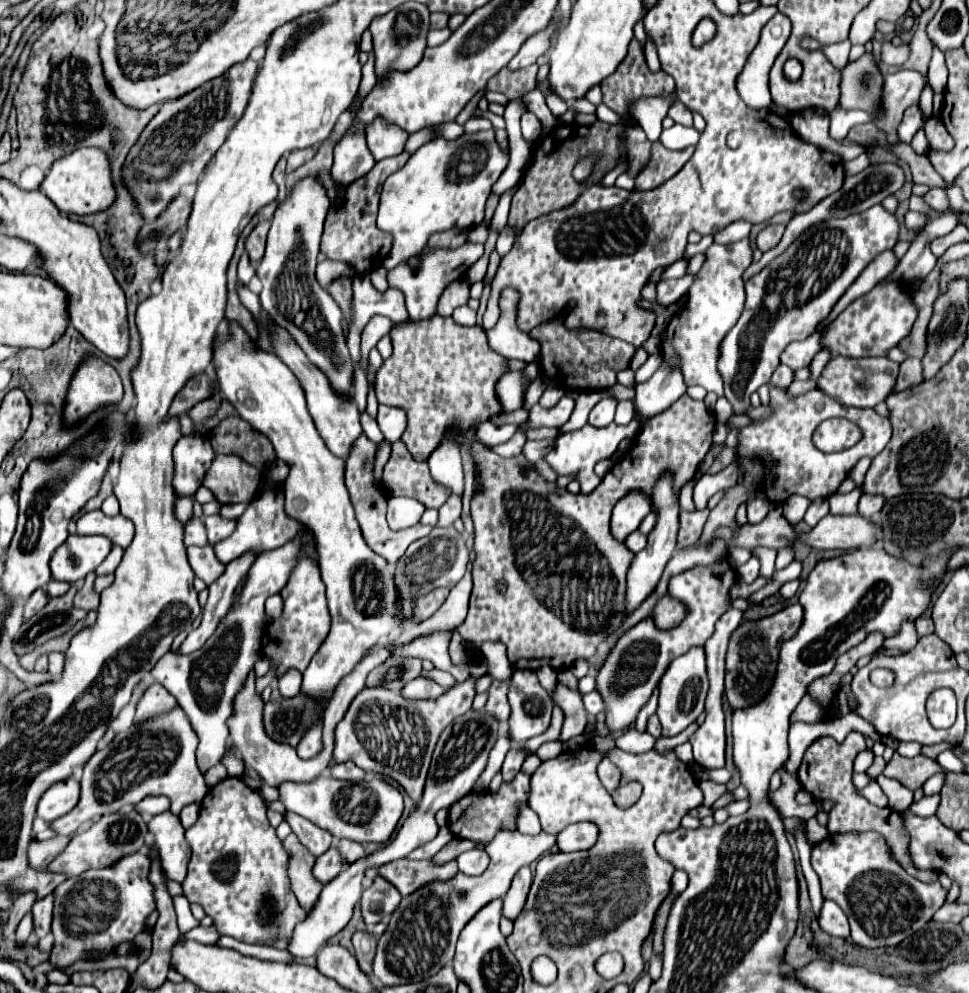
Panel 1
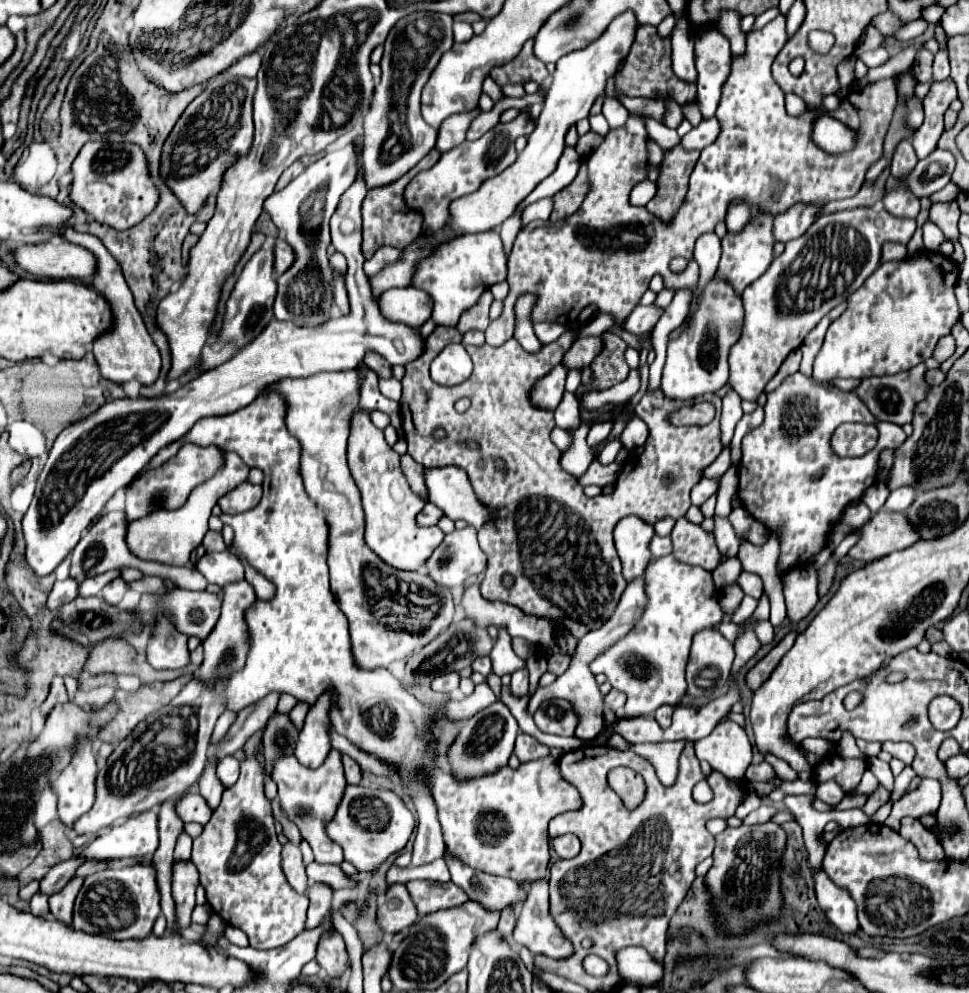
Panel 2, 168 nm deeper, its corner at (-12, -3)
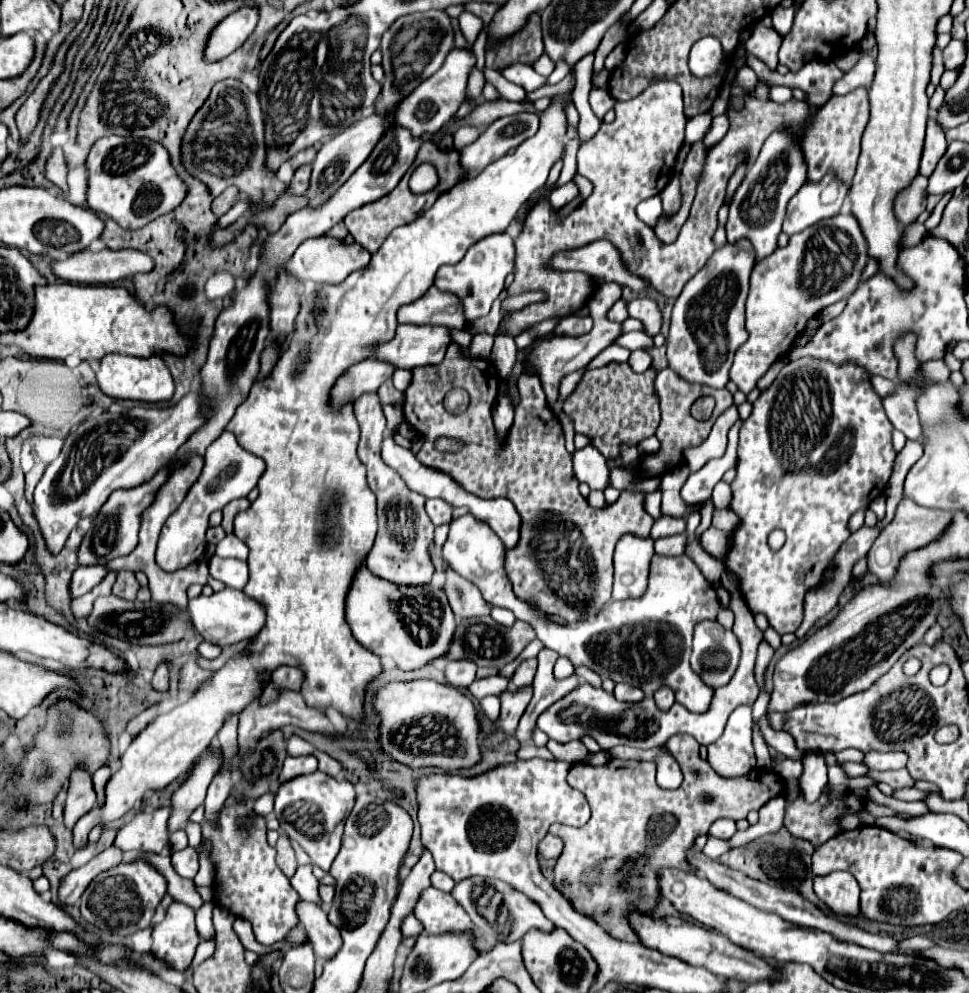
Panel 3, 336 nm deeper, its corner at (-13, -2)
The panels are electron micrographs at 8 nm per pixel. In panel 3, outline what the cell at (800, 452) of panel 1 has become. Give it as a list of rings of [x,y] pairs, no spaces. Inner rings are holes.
[[[800,358],[800,360],[790,360],[778,374],[778,378],[772,382],[770,388],[766,388],[760,398],[754,402],[754,410],[750,414],[750,418],[744,422],[742,430],[740,430],[740,442],[738,442],[738,466],[736,466],[736,478],[730,484],[732,486],[732,504],[730,508],[740,516],[740,526],[734,530],[732,534],[732,548],[730,554],[726,558],[726,568],[730,572],[734,572],[740,578],[740,590],[744,594],[746,604],[750,606],[750,610],[756,612],[764,612],[768,616],[770,626],[774,626],[774,630],[778,630],[780,634],[784,632],[796,632],[800,622],[802,622],[802,604],[804,604],[804,594],[818,586],[822,582],[822,574],[828,566],[828,562],[832,560],[832,556],[838,552],[838,548],[842,546],[842,542],[850,536],[846,524],[848,518],[852,514],[856,514],[862,508],[868,508],[868,504],[878,498],[884,488],[886,482],[892,474],[892,464],[896,458],[896,452],[892,450],[892,432],[894,426],[890,424],[884,408],[882,408],[882,398],[872,390],[870,386],[870,376],[866,372],[862,372],[862,368],[854,368],[852,364],[844,364],[844,366],[834,366],[826,360],[810,360],[810,358]],[[772,530],[784,530],[786,532],[786,542],[778,552],[772,552],[768,546],[768,536]]]

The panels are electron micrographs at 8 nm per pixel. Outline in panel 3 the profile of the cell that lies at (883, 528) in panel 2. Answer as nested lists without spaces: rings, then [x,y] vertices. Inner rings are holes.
[[[902,498],[902,502],[896,508],[894,520],[880,532],[880,536],[874,540],[872,548],[866,554],[868,560],[868,572],[876,574],[882,582],[890,582],[894,578],[894,570],[900,562],[900,558],[916,548],[926,546],[930,540],[938,538],[942,534],[942,530],[946,528],[946,524],[950,524],[952,520],[952,512],[946,510],[934,510],[934,508],[922,508],[918,504],[914,504],[912,500]]]

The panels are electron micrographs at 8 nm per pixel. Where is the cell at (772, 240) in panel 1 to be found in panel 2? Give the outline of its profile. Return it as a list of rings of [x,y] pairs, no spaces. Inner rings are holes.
[[[797,203],[797,205],[793,205],[793,209],[787,209],[785,213],[779,213],[775,217],[775,227],[773,227],[775,241],[787,243],[791,239],[801,237],[813,225],[819,211],[821,211],[821,205]]]

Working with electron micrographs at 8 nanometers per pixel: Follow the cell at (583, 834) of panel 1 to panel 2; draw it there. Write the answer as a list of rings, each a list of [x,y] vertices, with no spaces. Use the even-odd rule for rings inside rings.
[[[561,835],[551,839],[551,849],[561,857],[561,859],[571,859],[581,851],[581,843],[575,835]]]

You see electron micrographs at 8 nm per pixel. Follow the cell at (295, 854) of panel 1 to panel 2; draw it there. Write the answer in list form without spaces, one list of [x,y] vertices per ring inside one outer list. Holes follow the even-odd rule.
[[[291,843],[283,845],[281,867],[283,867],[283,873],[289,881],[289,885],[297,893],[307,893],[307,875],[305,875],[305,867],[303,867],[303,861],[301,861],[299,847],[295,847]]]

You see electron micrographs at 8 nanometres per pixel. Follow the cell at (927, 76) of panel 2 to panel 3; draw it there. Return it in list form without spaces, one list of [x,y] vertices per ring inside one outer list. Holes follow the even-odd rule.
[[[934,48],[932,58],[934,58],[934,62],[932,62],[930,80],[932,80],[932,84],[934,84],[934,86],[938,86],[938,82],[940,82],[940,78],[944,72],[942,51],[938,50],[938,48]]]

